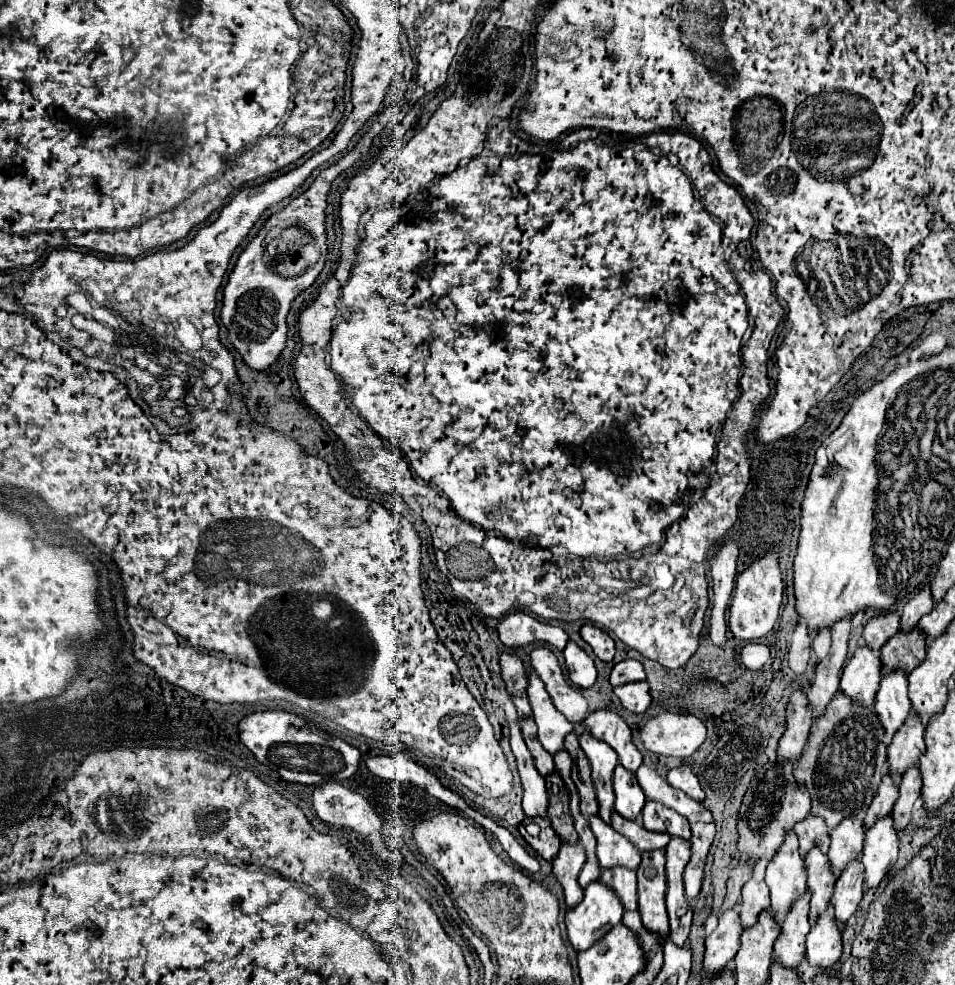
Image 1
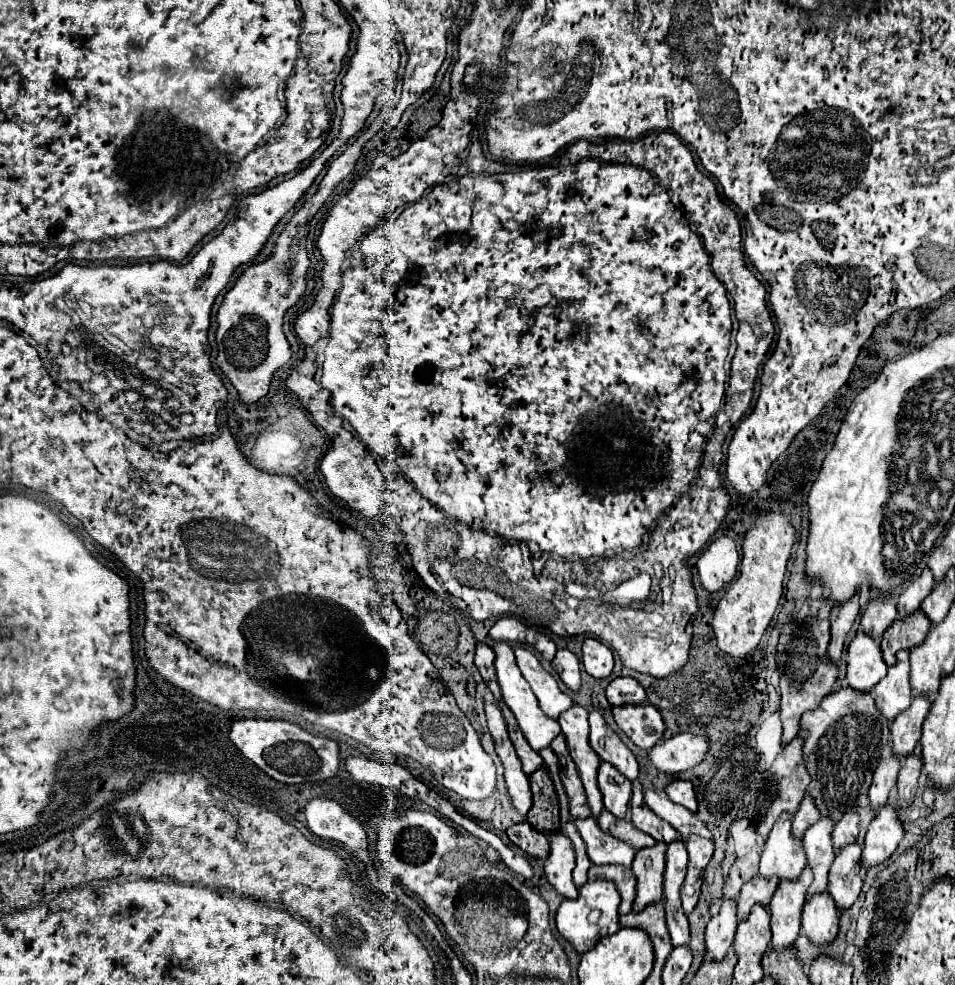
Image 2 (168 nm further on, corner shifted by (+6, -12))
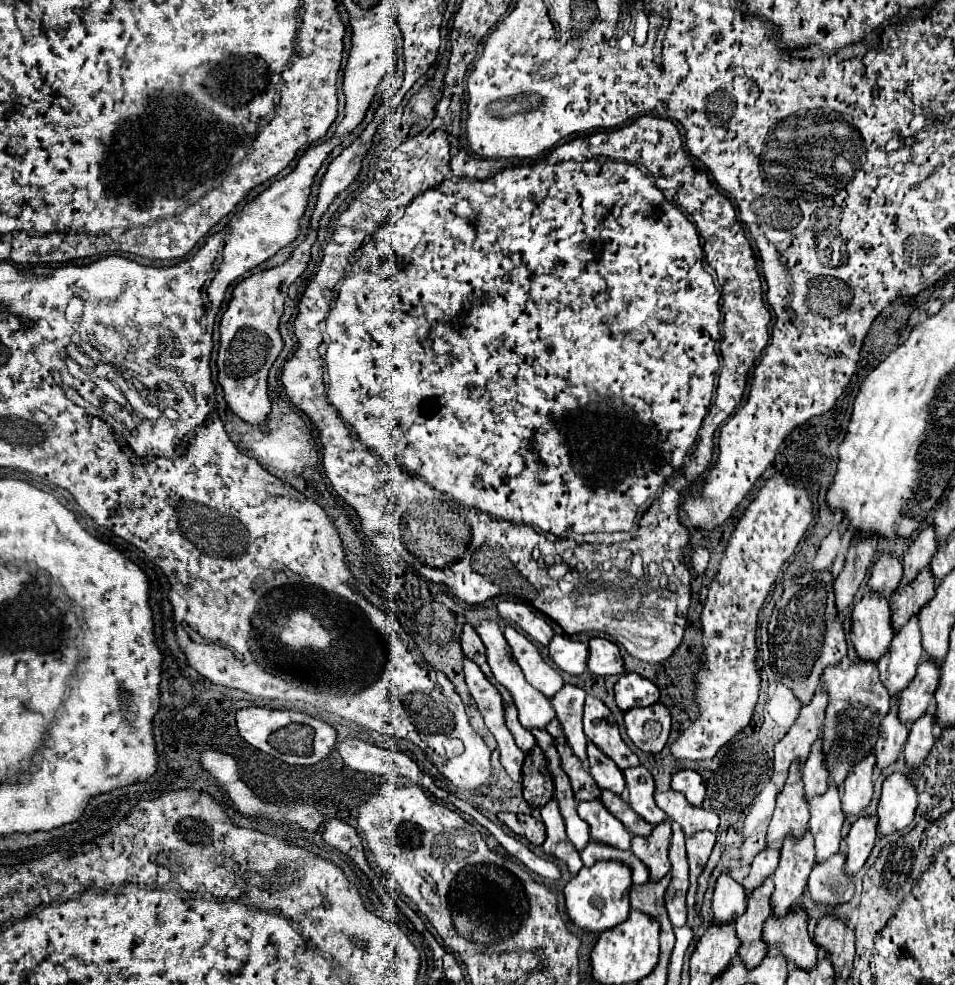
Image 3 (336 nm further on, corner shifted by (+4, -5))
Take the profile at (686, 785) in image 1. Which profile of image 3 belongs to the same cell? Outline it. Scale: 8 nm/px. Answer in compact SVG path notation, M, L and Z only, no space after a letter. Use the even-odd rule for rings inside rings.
M691 769L679 771L679 773L673 777L671 787L673 787L675 791L683 793L691 805L701 805L701 803L703 803L703 797L705 797L705 789L707 789L703 777L701 777L697 771L691 771Z

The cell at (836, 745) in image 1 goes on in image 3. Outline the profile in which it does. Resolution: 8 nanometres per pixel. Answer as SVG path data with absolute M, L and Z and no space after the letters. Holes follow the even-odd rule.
M857 659L847 669L841 669L841 665L827 667L821 677L821 687L829 693L823 729L825 765L829 769L829 779L837 785L845 781L853 763L857 763L861 757L873 751L879 725L889 711L889 693L885 685L879 681L879 671L875 669L875 665L875 661Z

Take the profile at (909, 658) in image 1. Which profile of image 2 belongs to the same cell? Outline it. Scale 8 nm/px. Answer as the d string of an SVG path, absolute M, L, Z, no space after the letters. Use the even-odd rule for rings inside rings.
M917 610L913 616L905 620L895 620L883 634L881 640L881 652L887 666L897 664L897 652L899 650L913 650L917 644L925 642L925 636L929 632L929 620L923 614L923 610Z

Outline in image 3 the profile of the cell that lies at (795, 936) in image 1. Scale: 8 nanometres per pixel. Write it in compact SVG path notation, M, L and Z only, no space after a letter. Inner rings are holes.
M809 829L803 837L787 837L783 841L779 867L773 875L775 891L771 895L771 907L775 915L785 915L799 901L813 865L815 847Z

